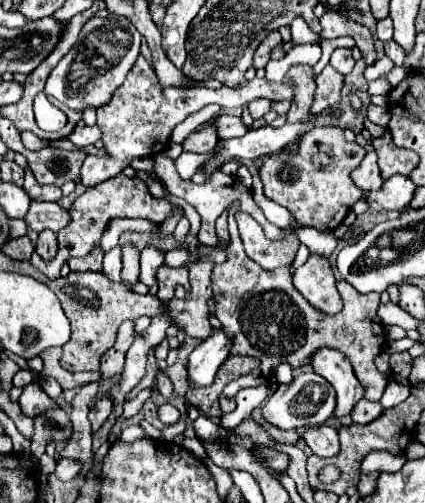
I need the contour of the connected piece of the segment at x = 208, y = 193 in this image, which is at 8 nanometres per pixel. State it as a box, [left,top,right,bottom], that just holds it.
[153,153,253,247]

